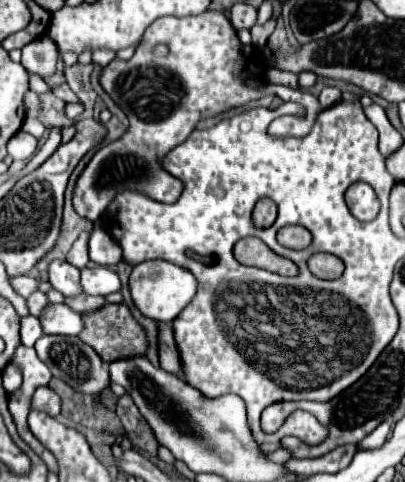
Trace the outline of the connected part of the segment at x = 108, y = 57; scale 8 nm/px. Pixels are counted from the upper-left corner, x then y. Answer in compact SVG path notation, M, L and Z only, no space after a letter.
M99 48L99 50L93 52L93 62L99 64L101 68L103 68L105 64L109 64L113 58L115 58L115 52L113 52L113 50L107 50L107 48Z

